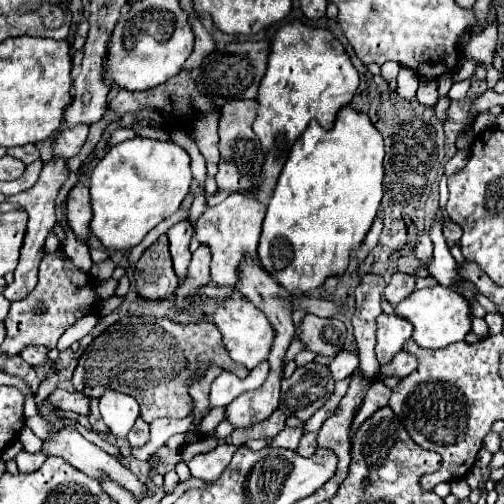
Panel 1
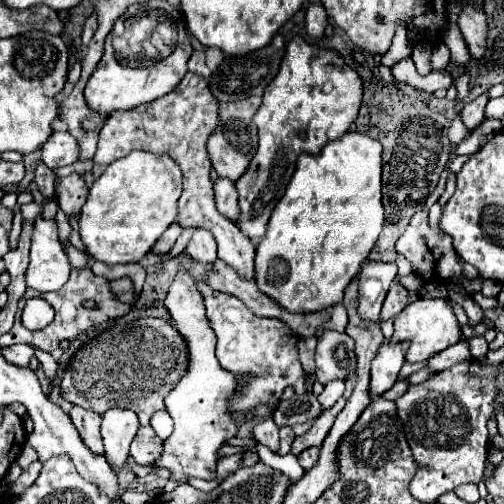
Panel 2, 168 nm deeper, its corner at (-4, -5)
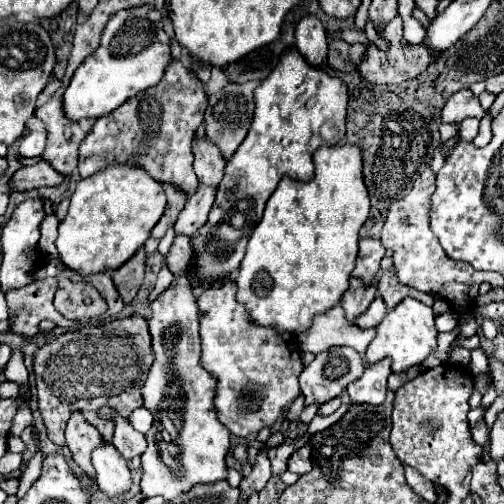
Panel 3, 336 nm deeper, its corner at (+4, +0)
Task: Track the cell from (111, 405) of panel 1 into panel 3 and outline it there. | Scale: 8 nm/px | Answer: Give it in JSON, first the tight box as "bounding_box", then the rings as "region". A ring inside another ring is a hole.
{"bounding_box":[92,440,132,498],"region":[[[102,440],[102,444],[96,446],[96,450],[92,452],[92,464],[96,470],[98,486],[106,496],[112,498],[130,488],[132,484],[130,470],[126,466],[126,460],[114,448],[112,442]]]}

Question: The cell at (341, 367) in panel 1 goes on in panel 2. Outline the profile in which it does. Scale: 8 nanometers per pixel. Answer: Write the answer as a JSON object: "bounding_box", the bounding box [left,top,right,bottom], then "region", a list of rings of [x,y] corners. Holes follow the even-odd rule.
{"bounding_box":[318,381,344,411],"region":[[[330,381],[318,397],[318,403],[322,405],[322,411],[330,409],[342,397],[342,393],[344,393],[344,383],[342,381]]]}

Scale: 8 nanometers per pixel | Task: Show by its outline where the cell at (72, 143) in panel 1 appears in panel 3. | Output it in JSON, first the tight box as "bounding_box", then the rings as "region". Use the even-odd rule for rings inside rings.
{"bounding_box":[18,130,48,158],"region":[[[44,130],[42,132],[28,132],[26,136],[22,136],[20,148],[18,148],[20,156],[24,156],[24,158],[40,156],[44,152],[44,148],[46,148],[46,138],[48,136],[46,136]]]}

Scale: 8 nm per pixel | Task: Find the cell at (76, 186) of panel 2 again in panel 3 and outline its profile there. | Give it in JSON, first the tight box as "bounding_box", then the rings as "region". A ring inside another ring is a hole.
{"bounding_box":[10,160,66,190],"region":[[[40,160],[34,166],[24,166],[20,168],[12,180],[10,188],[12,190],[34,190],[36,186],[60,186],[66,180],[64,174],[56,172],[46,160]]]}

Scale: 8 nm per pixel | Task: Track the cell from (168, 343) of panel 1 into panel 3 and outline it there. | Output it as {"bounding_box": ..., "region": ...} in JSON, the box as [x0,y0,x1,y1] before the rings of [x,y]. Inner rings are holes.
{"bounding_box":[34,316,152,444],"region":[[[140,316],[114,320],[114,322],[104,324],[104,328],[90,326],[90,328],[66,332],[62,336],[58,336],[54,342],[42,346],[36,352],[34,374],[36,374],[36,388],[38,388],[38,406],[42,410],[50,440],[54,440],[56,444],[64,444],[66,420],[74,410],[80,410],[84,414],[84,418],[100,430],[104,440],[110,440],[114,424],[104,424],[104,418],[98,416],[100,408],[108,406],[124,418],[128,418],[134,408],[140,408],[144,402],[140,388],[146,380],[150,366],[152,366],[152,340],[150,340],[150,332],[148,332],[148,322]]]}

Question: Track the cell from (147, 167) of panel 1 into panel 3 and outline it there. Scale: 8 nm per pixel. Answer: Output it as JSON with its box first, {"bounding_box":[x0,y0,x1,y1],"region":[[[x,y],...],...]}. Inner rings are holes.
{"bounding_box":[56,164,166,276],"region":[[[110,164],[104,170],[80,180],[74,194],[70,196],[68,214],[64,222],[58,226],[56,248],[60,260],[82,276],[104,272],[108,268],[120,268],[150,238],[150,230],[160,220],[164,210],[166,210],[164,188],[158,180],[150,178],[144,172],[144,168],[140,168],[138,164]]]}

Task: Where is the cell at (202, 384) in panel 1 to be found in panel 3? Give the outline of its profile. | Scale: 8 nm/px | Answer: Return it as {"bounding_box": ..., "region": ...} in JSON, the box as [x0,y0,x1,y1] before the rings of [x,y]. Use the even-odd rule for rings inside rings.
{"bounding_box":[142,276,230,500],"region":[[[176,276],[172,280],[172,284],[152,302],[152,318],[148,320],[150,324],[150,332],[152,332],[152,350],[154,350],[154,364],[150,368],[148,380],[142,388],[142,396],[144,396],[144,406],[152,412],[158,412],[158,408],[162,406],[164,398],[166,398],[166,390],[170,388],[172,382],[180,382],[182,386],[182,428],[176,436],[176,446],[178,446],[178,454],[176,454],[176,466],[168,466],[162,460],[162,454],[158,450],[156,444],[156,428],[152,428],[146,434],[148,440],[148,448],[142,454],[142,496],[150,498],[150,496],[164,496],[166,500],[174,498],[180,492],[190,490],[194,484],[210,484],[210,482],[218,482],[226,478],[226,452],[230,446],[230,432],[228,428],[224,428],[224,424],[220,424],[220,420],[216,418],[216,408],[214,408],[214,392],[216,392],[216,376],[212,376],[210,372],[206,372],[206,368],[200,364],[200,320],[198,320],[198,304],[196,304],[196,296],[192,292],[192,286],[188,284],[188,280],[184,276]]]}

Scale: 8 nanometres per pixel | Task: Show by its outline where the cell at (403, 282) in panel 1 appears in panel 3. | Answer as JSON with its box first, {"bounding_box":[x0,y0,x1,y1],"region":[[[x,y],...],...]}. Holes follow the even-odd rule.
{"bounding_box":[356,296,388,328],"region":[[[376,296],[374,302],[370,304],[370,308],[356,320],[356,324],[360,328],[374,328],[374,326],[378,326],[384,320],[386,312],[388,312],[388,306],[384,304],[384,300],[380,296]]]}

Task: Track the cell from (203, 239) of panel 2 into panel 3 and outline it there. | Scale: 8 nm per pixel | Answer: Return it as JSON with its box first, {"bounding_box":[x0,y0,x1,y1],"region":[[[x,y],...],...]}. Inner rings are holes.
{"bounding_box":[174,186,216,236],"region":[[[198,186],[198,192],[186,202],[184,210],[180,212],[174,230],[176,234],[184,234],[184,236],[196,236],[196,230],[200,230],[206,222],[208,222],[208,212],[214,204],[214,196],[216,190],[212,186]]]}

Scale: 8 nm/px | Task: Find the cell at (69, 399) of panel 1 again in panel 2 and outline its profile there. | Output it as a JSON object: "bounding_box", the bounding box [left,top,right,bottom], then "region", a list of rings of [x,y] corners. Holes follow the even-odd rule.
{"bounding_box":[70,405,104,455],"region":[[[76,405],[70,411],[70,419],[76,427],[76,431],[80,433],[84,445],[94,453],[94,455],[102,455],[104,453],[104,445],[102,445],[102,437],[100,437],[100,423],[102,417],[94,411],[88,409],[78,409]]]}

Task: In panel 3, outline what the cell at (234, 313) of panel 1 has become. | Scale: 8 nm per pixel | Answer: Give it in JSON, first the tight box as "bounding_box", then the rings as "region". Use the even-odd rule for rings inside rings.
{"bounding_box":[198,284,304,438],"region":[[[224,284],[202,290],[202,294],[198,296],[198,308],[202,336],[202,366],[218,378],[214,398],[218,420],[230,430],[230,434],[242,438],[260,432],[264,426],[272,426],[280,416],[282,408],[300,396],[298,374],[302,372],[304,364],[300,356],[296,356],[294,344],[284,340],[284,336],[276,328],[262,328],[254,320],[250,320],[248,310],[236,300],[236,284]]]}

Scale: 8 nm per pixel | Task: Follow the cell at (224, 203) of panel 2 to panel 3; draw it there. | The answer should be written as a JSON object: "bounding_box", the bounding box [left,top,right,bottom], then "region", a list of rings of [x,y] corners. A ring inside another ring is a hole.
{"bounding_box":[192,140,226,188],"region":[[[200,140],[198,144],[194,144],[192,150],[194,150],[194,158],[196,158],[194,172],[200,178],[200,182],[212,184],[214,188],[218,188],[218,184],[224,176],[224,166],[226,166],[226,160],[222,158],[220,150],[206,140]]]}

